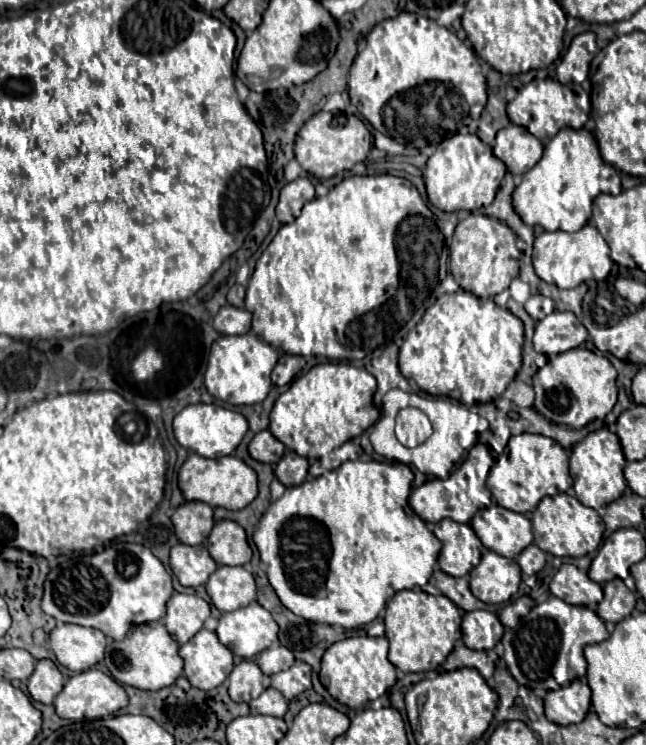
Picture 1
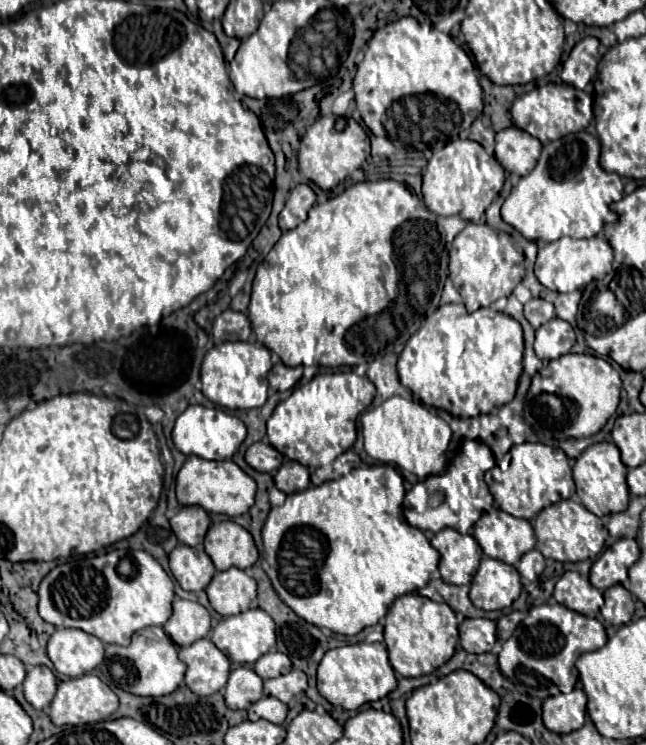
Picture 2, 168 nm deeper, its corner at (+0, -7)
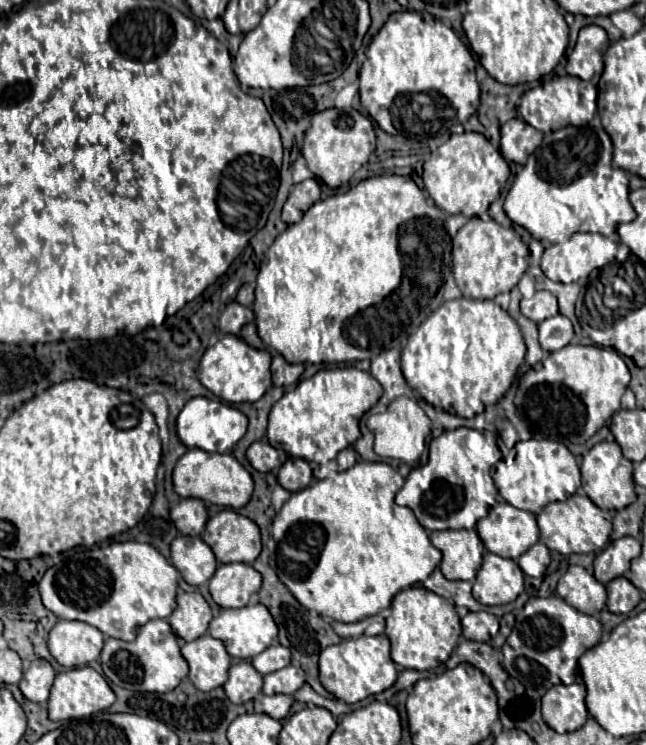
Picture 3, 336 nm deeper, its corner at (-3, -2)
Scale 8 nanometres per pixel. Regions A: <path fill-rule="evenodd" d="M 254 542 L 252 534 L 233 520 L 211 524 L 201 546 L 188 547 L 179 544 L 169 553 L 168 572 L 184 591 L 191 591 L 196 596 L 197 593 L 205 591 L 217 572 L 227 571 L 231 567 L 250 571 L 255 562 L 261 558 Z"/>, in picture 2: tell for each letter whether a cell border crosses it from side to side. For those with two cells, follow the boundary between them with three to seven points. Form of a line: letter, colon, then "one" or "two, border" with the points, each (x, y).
A: two, border (202, 545), (209, 558), (217, 571)

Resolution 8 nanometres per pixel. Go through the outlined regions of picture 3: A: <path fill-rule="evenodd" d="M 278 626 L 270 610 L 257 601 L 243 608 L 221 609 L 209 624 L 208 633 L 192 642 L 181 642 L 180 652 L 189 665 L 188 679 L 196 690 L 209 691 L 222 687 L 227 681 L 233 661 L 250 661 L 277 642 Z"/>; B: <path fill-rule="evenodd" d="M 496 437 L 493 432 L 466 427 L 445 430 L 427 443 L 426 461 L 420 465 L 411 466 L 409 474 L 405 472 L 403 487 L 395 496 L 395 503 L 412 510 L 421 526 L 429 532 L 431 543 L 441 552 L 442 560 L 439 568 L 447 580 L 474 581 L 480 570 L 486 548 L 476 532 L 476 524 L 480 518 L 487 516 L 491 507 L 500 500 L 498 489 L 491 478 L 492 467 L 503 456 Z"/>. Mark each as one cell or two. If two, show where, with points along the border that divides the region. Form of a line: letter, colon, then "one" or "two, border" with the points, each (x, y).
A: two, border (208, 632), (222, 643), (233, 660)
B: two, border (475, 529), (460, 527), (458, 529), (431, 530), (429, 532)

